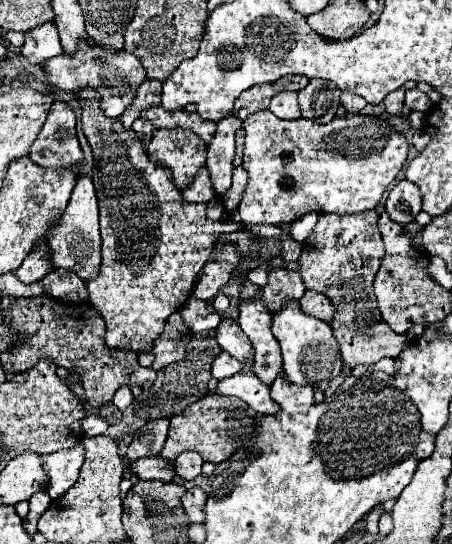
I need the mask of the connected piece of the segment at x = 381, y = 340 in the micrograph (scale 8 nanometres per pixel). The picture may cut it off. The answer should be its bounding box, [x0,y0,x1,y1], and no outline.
[300,211,410,369]

